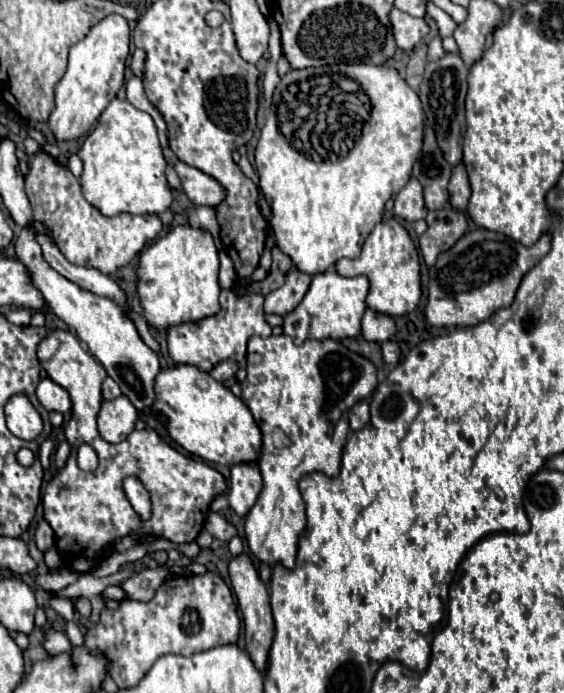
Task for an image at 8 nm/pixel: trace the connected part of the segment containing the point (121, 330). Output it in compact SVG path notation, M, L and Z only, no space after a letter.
M19 231L13 241L13 247L15 247L15 257L25 265L33 287L37 287L43 293L43 299L49 305L49 309L77 333L77 337L89 347L91 355L97 357L97 361L103 365L107 375L119 385L121 393L137 409L151 409L155 399L153 379L161 371L161 367L157 353L141 341L127 313L117 303L113 303L113 299L93 295L91 291L81 291L77 283L69 283L69 279L53 271L53 267L45 263L41 247L37 247L37 239L33 239L29 231Z

